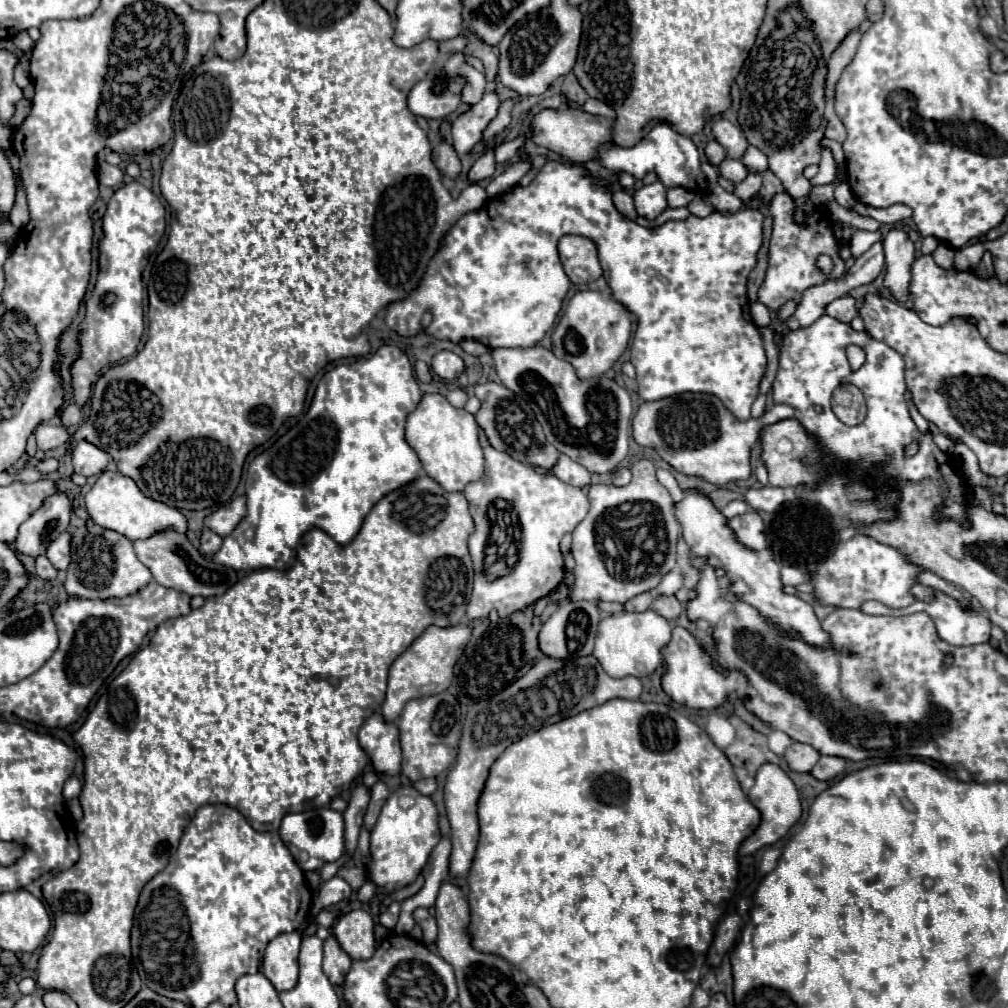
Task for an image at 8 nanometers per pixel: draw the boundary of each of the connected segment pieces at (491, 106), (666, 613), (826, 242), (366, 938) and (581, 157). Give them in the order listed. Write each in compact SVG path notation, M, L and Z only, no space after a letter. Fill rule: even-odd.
M485 93L479 103L471 105L465 113L455 117L455 121L451 123L451 137L453 147L459 155L471 151L473 145L481 141L483 131L497 115L497 109L499 109L497 93Z
M669 595L669 597L657 597L653 601L651 609L655 613L659 613L661 617L665 617L667 621L671 621L671 619L677 619L679 617L679 613L683 611L683 605L677 601L675 595Z
M777 193L769 205L771 217L773 217L773 235L771 235L771 247L769 247L769 269L767 277L759 289L759 301L767 305L769 309L779 309L785 301L793 299L799 303L803 291L807 287L819 285L827 279L843 277L843 259L837 255L837 239L831 229L831 223L827 221L829 215L825 209L817 209L811 217L807 217L803 223L793 221L795 205L787 193ZM819 255L829 255L833 259L833 271L821 273L817 263Z
M357 909L343 915L333 925L331 933L351 959L369 959L375 953L373 927L375 927L373 917L367 911Z
M559 107L559 109L541 109L531 123L531 139L535 145L541 145L571 163L585 163L595 159L595 143L603 143L603 139L611 139L611 119L591 115L583 109Z

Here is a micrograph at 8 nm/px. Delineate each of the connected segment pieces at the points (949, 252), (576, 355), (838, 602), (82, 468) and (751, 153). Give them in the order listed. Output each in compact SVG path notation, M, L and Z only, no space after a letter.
M941 243L933 251L935 263L939 263L939 267L943 267L943 269L951 269L953 267L953 255L955 255L955 249L951 245L945 245L945 243Z
M589 289L579 291L567 303L553 335L553 353L569 361L581 379L589 379L601 375L613 367L613 363L623 355L631 337L631 313L611 295L603 295L601 291Z
M855 535L853 539L839 543L833 557L817 567L813 575L815 595L823 605L847 609L859 609L867 599L877 599L891 607L907 607L915 601L909 589L915 585L915 575L919 571L923 569L907 563L907 559L903 559L903 555L893 547L887 547L867 535Z
M77 441L71 455L71 463L75 473L93 477L93 475L99 475L99 471L105 471L109 463L109 455L89 441Z
M749 145L747 147L747 151L745 151L745 155L743 155L743 159L741 159L749 169L753 169L753 171L765 171L767 169L767 157L765 157L765 153L761 153L757 147L753 147L753 145Z

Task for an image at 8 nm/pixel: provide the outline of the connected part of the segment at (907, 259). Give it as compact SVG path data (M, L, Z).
M891 229L883 239L883 247L887 263L885 287L893 293L897 301L907 301L907 287L911 283L911 263L915 261L913 241L907 237L903 229Z

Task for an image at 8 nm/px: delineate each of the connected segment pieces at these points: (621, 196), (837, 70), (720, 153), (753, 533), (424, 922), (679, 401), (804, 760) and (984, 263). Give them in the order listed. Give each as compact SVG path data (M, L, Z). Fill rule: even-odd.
M619 187L619 189L613 193L613 199L615 199L615 207L617 207L617 211L619 211L621 215L625 215L627 219L637 219L637 217L639 217L637 211L635 211L633 197L629 195L629 191L625 191L625 189Z
M853 31L851 35L847 35L847 39L837 47L837 51L833 53L831 61L829 61L829 75L827 75L827 95L835 95L835 85L839 75L843 73L843 69L847 67L847 63L851 63L851 59L855 57L855 51L859 47L859 39L861 33Z
M709 141L707 147L705 147L705 157L709 159L711 165L717 167L725 159L725 149L717 141Z
M755 511L733 517L731 527L733 527L735 535L739 535L739 541L747 543L747 547L751 547L753 551L765 549L767 541L765 541L765 533L763 533L763 521Z
M417 909L417 911L413 913L413 917L417 919L417 923L419 923L421 929L423 929L423 941L425 941L427 945L435 943L435 937L437 937L437 925L435 925L433 917L429 915L429 911L427 911L427 909Z
M681 393L677 397L643 403L633 417L633 439L641 447L651 447L673 469L701 477L715 485L727 485L731 481L745 481L751 475L751 447L761 435L763 427L773 425L795 415L793 407L775 405L759 419L739 421L725 409L719 397L707 393Z
M791 743L787 749L785 749L785 761L787 765L791 767L791 771L797 771L797 773L809 773L811 767L819 761L819 753L811 747L811 745L805 745L805 743Z
M989 251L983 253L983 259L979 261L975 273L977 273L981 279L987 279L987 277L993 275L993 261L991 261L991 253L989 253Z

